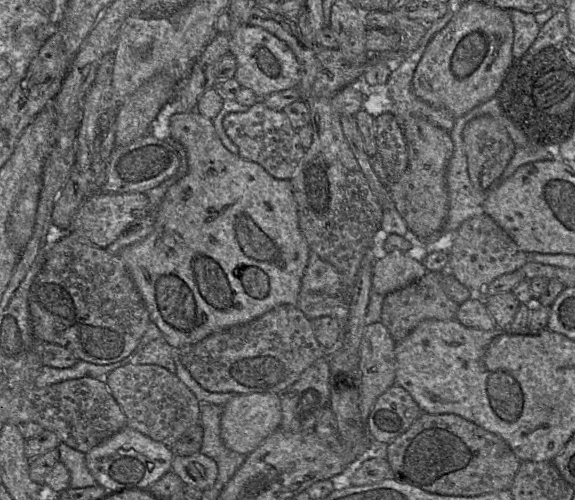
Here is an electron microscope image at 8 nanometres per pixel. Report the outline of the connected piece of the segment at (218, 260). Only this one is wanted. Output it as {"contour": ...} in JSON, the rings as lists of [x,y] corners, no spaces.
{"contour":[[[196,111],[171,116],[170,132],[170,138],[178,141],[186,150],[188,172],[166,192],[157,209],[153,232],[145,239],[123,248],[119,256],[143,298],[150,320],[162,332],[162,337],[167,344],[174,349],[180,349],[195,344],[213,333],[253,321],[277,306],[296,305],[311,250],[299,228],[297,203],[290,180],[277,179],[258,163],[229,152],[216,134],[212,120]]]}

